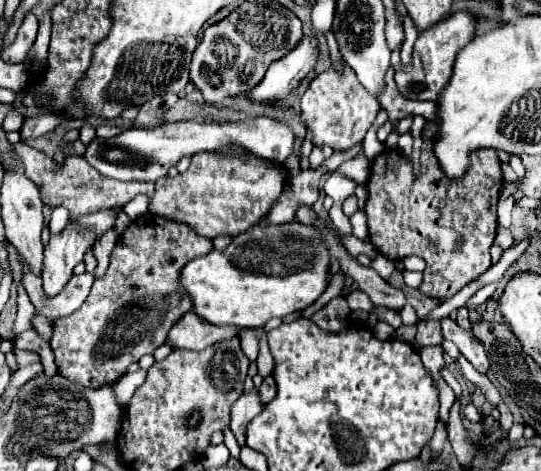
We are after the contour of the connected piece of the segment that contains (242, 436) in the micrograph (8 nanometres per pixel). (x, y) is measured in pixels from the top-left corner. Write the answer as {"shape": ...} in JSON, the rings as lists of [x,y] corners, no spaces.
{"shape":[[[252,389],[250,393],[244,393],[238,397],[238,401],[232,405],[232,421],[230,421],[230,429],[236,435],[240,445],[246,445],[246,429],[248,423],[252,421],[252,417],[256,417],[262,411],[262,403],[258,399],[258,391]]]}

